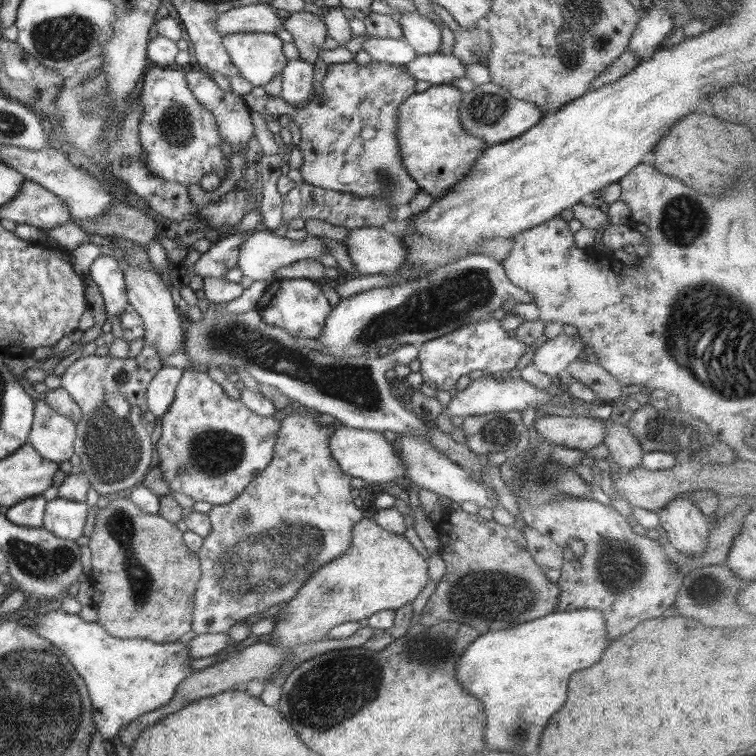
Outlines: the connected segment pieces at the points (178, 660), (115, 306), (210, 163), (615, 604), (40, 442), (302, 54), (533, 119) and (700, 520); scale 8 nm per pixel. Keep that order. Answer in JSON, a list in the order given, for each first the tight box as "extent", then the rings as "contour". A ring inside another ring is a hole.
[{"extent":[31,606,196,741],"contour":[[[56,606],[44,610],[45,612],[35,617],[35,625],[31,628],[35,634],[59,649],[83,680],[92,707],[92,722],[104,741],[118,736],[119,728],[130,723],[134,718],[168,704],[179,689],[181,680],[185,676],[196,674],[191,671],[190,660],[193,658],[190,658],[186,644],[178,641],[157,644],[141,638],[113,637],[109,636],[96,621],[85,622],[78,615],[67,614]]]},{"extent":[88,251,129,317],"contour":[[[103,251],[89,267],[88,279],[97,285],[103,298],[107,317],[120,316],[129,304],[123,280],[123,272],[118,257],[111,252]]]},{"extent":[137,63,226,187],"contour":[[[149,63],[146,72],[139,79],[137,86],[138,103],[141,107],[139,115],[138,141],[145,153],[144,165],[151,176],[158,176],[167,182],[176,182],[188,187],[190,184],[199,185],[201,176],[213,172],[219,180],[226,178],[226,158],[222,151],[222,142],[216,126],[215,117],[206,111],[201,103],[192,95],[184,79],[185,70],[157,67]]]},{"extent":[516,495,684,642],"contour":[[[559,495],[549,502],[538,505],[532,505],[525,499],[517,499],[516,503],[519,516],[525,525],[549,537],[562,552],[560,577],[556,582],[559,594],[556,598],[555,611],[598,610],[602,614],[606,638],[610,642],[629,632],[642,620],[663,616],[665,610],[673,604],[684,573],[667,559],[657,541],[645,535],[633,533],[626,519],[619,515],[610,504],[603,505],[593,498],[572,497],[571,495]],[[570,538],[577,538],[585,543],[585,552],[582,555],[576,557],[567,548],[566,544]],[[573,563],[581,567],[575,569]]]},{"extent":[26,400,76,463],"contour":[[[43,400],[34,403],[32,423],[26,442],[45,460],[57,463],[69,460],[74,453],[76,424],[56,413]]]},{"extent":[281,10,327,64],"contour":[[[303,10],[288,14],[286,17],[281,15],[281,19],[282,28],[291,34],[298,58],[314,64],[327,36],[325,23],[316,14]]]},{"extent":[458,81,544,147],"contour":[[[491,81],[474,86],[462,94],[458,106],[458,121],[461,128],[469,135],[482,140],[482,145],[490,147],[494,144],[515,138],[528,128],[539,122],[544,111],[530,102],[517,100],[508,94],[507,90]]]},{"extent":[656,492,710,556],"contour":[[[693,492],[678,495],[656,512],[668,542],[687,556],[703,552],[710,527],[708,516],[688,497],[689,493]]]}]

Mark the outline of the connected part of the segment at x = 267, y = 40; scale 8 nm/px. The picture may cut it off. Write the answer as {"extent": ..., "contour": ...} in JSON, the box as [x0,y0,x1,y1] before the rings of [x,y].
{"extent":[221,32,288,86],"contour":[[[232,32],[221,36],[221,42],[233,66],[253,86],[265,86],[273,76],[279,76],[288,61],[281,53],[281,39],[273,33]]]}

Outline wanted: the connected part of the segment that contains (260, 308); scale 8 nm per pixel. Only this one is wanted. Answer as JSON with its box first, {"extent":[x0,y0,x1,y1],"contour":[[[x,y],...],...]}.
{"extent":[255,279,331,340],"contour":[[[276,279],[259,297],[255,308],[265,324],[282,329],[298,340],[317,339],[331,309],[321,289],[309,279]]]}

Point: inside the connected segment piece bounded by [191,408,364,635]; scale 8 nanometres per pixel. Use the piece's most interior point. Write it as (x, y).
(297, 515)

